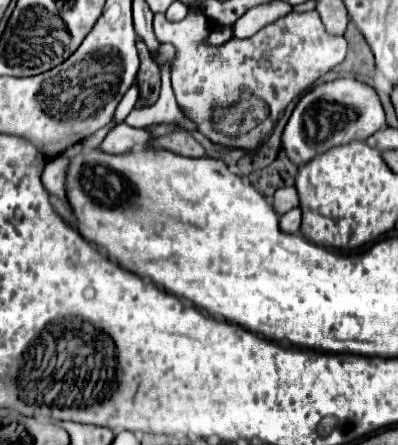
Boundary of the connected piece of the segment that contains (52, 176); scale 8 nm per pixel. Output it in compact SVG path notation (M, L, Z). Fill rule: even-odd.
M60 154L58 158L54 158L54 160L50 160L48 164L46 164L46 168L44 168L44 174L42 174L42 184L44 184L44 188L50 192L50 194L54 194L54 196L58 196L58 198L62 198L64 202L66 202L66 166L68 166L68 158L64 156L64 154Z

